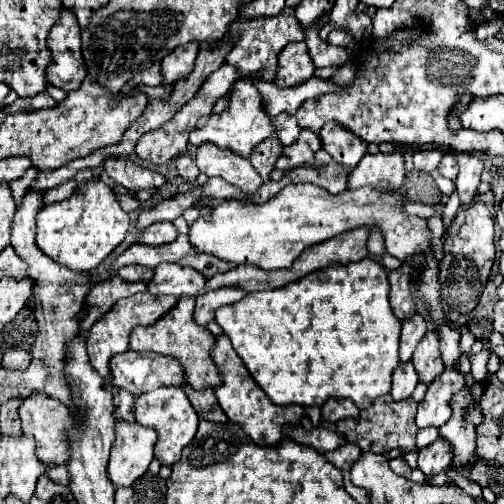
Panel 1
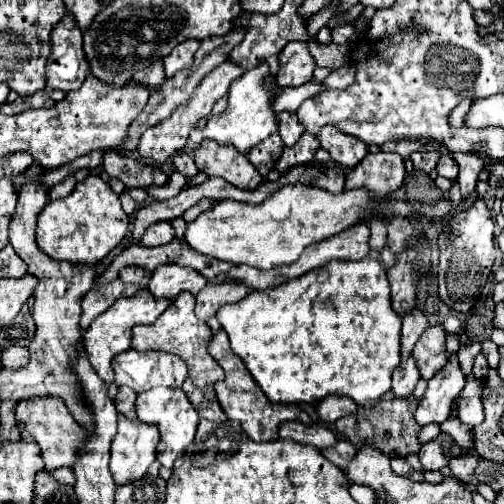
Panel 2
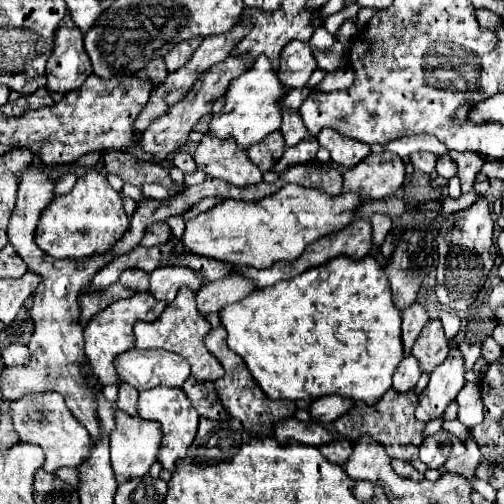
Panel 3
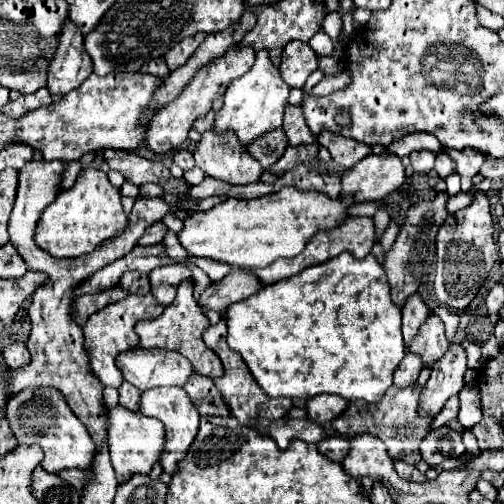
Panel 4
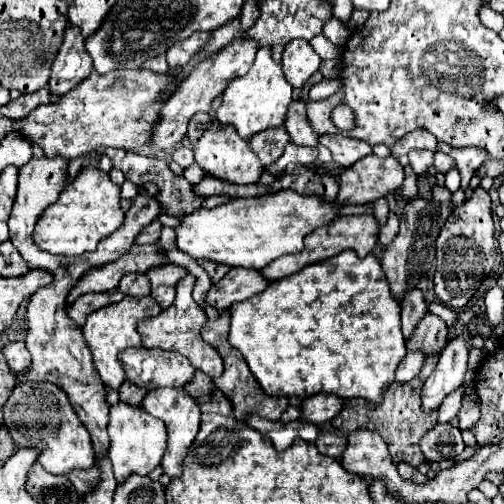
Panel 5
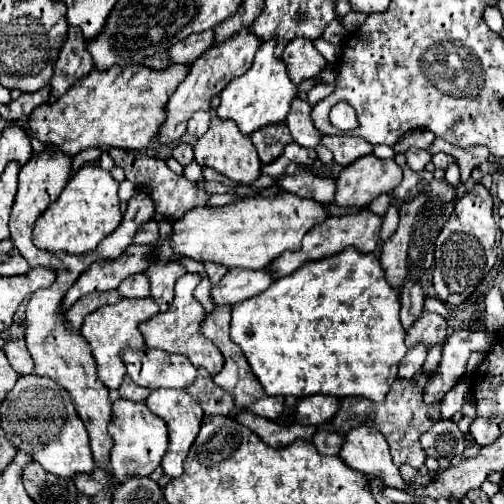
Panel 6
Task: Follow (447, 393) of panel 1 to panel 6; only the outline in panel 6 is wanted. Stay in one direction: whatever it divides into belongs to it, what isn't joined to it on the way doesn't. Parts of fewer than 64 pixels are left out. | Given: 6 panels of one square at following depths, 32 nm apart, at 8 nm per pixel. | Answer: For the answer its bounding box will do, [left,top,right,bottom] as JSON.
[424,330,490,404]

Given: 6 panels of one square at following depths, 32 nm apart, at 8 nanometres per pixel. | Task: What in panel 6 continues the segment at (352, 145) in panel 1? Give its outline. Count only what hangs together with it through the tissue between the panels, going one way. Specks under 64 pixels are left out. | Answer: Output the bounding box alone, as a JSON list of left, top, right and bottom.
[320,136,372,166]

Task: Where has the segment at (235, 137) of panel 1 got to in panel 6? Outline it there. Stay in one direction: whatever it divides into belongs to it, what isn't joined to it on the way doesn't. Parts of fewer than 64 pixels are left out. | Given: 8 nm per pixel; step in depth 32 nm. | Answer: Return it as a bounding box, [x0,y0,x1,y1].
[216,40,298,136]

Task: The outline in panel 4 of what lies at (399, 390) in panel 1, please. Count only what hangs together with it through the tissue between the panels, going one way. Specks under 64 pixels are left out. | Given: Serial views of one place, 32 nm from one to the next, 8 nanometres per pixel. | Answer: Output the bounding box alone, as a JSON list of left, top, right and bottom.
[394,352,422,388]

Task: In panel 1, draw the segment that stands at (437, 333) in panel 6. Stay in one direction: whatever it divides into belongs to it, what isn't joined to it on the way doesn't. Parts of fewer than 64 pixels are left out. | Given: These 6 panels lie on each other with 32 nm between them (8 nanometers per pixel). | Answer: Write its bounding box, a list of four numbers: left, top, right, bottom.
[412,330,444,386]

